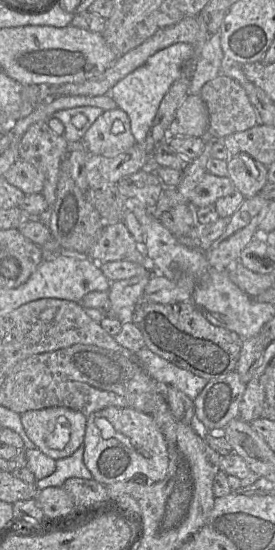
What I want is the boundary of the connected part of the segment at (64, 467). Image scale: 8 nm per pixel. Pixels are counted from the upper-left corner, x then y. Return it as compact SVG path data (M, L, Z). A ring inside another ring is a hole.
M80 446L71 456L56 460L56 469L53 474L37 480L35 485L40 490L47 487L62 487L69 478L93 479L92 473L83 461L84 446Z

